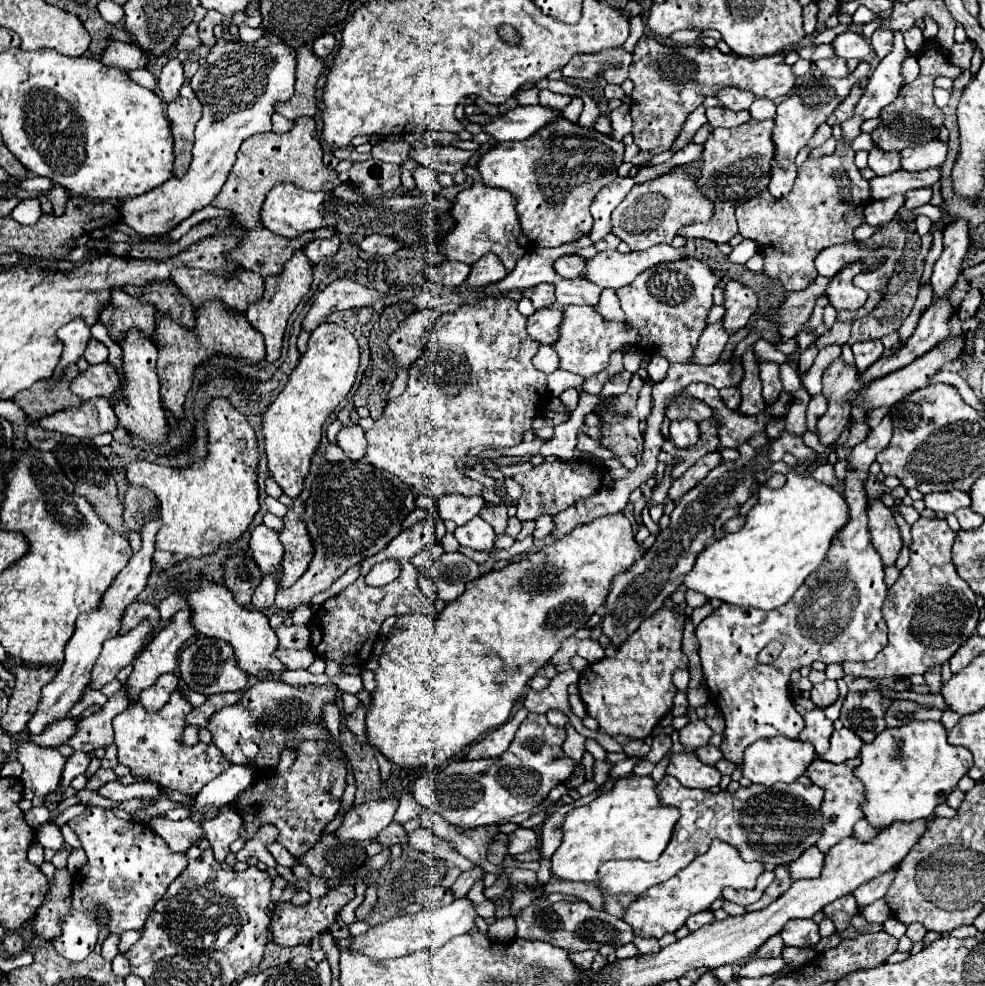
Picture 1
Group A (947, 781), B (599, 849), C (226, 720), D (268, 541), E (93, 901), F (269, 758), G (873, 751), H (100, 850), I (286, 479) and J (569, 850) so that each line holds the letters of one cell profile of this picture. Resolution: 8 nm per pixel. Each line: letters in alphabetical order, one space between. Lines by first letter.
A G
B J
C F
D
E H
I

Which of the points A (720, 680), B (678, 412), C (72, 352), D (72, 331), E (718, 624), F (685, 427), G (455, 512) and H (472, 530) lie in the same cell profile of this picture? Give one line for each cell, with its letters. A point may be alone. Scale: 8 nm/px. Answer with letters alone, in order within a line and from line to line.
A E
B
C D
F
G
H

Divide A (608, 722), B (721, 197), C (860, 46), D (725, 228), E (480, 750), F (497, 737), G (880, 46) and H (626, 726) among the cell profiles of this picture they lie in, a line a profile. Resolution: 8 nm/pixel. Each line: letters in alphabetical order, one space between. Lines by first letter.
A H
B D
C
E F
G

